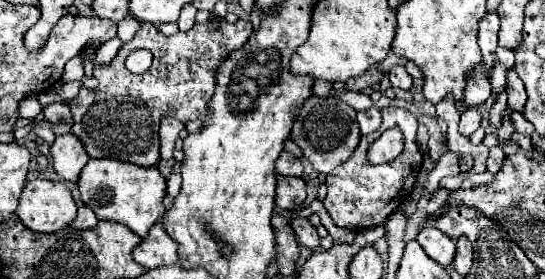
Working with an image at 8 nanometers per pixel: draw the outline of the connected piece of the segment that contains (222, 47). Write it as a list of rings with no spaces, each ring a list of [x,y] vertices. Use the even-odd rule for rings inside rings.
[[[209,19],[207,23],[197,23],[193,25],[191,31],[187,33],[175,33],[171,37],[163,35],[155,25],[151,23],[143,23],[139,27],[139,31],[135,33],[135,37],[129,43],[123,43],[123,47],[119,49],[117,57],[113,59],[113,65],[105,65],[105,67],[95,67],[93,69],[93,77],[101,79],[101,85],[97,91],[89,91],[89,89],[81,89],[79,95],[69,103],[71,111],[73,111],[73,129],[71,133],[77,135],[89,157],[97,159],[97,157],[109,157],[109,159],[119,159],[119,161],[127,161],[139,167],[155,167],[159,163],[159,119],[165,115],[173,115],[177,119],[191,121],[191,119],[205,119],[207,115],[207,101],[213,95],[213,87],[215,87],[215,71],[217,71],[217,63],[225,61],[235,49],[243,47],[245,41],[249,39],[249,35],[253,33],[251,21],[239,19],[235,25],[227,23],[225,19]],[[135,49],[147,49],[153,53],[153,65],[149,67],[149,71],[135,75],[131,71],[127,71],[125,67],[125,59],[131,51]]]

